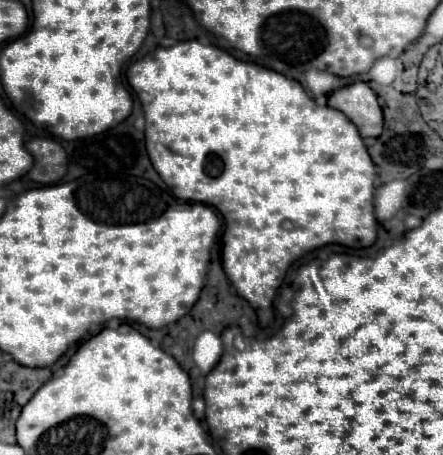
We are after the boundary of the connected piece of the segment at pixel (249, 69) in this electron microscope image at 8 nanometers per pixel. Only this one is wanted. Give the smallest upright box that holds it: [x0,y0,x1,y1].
[127,40,377,308]

